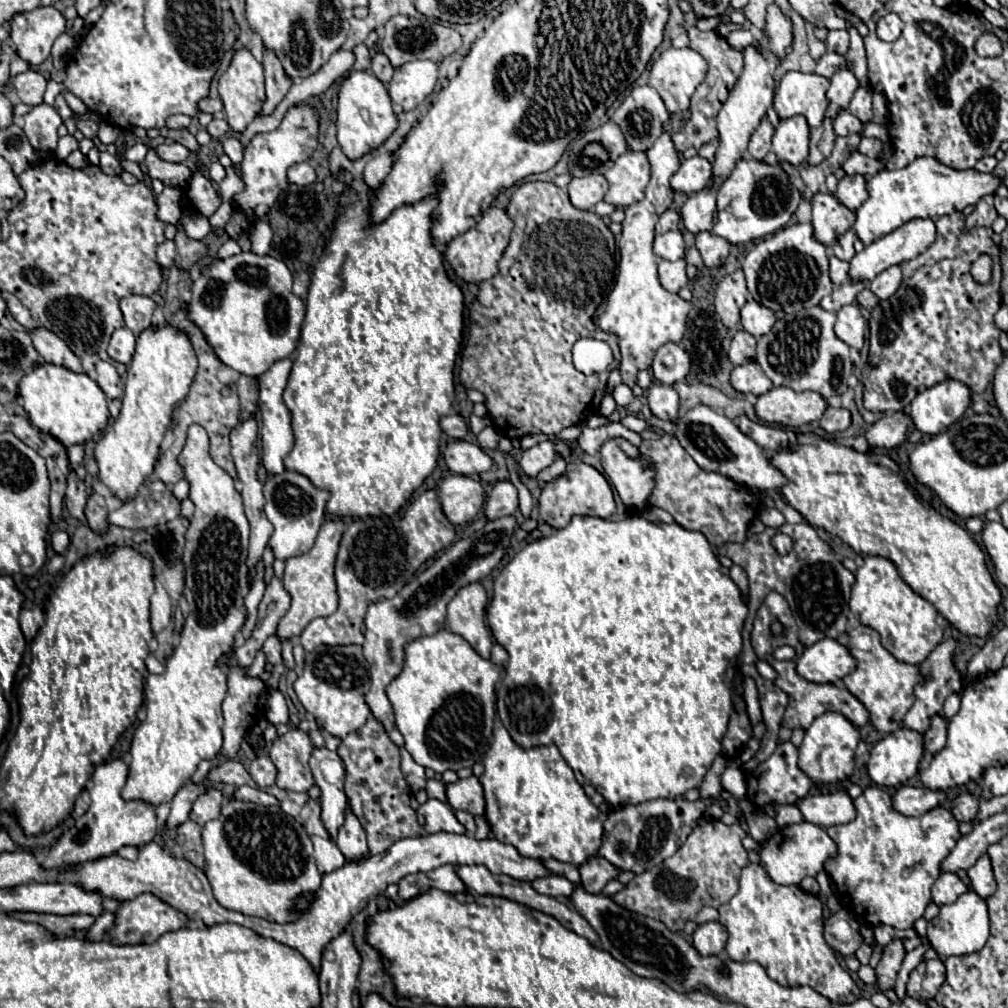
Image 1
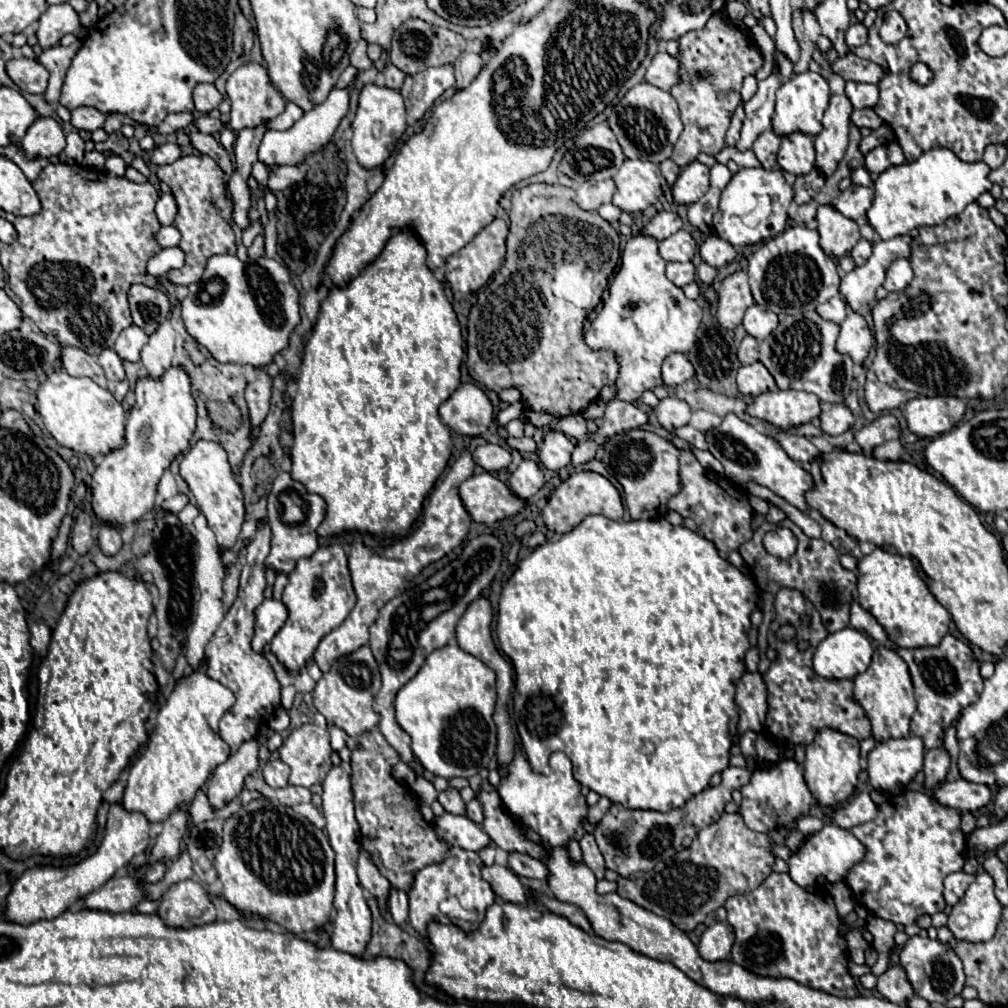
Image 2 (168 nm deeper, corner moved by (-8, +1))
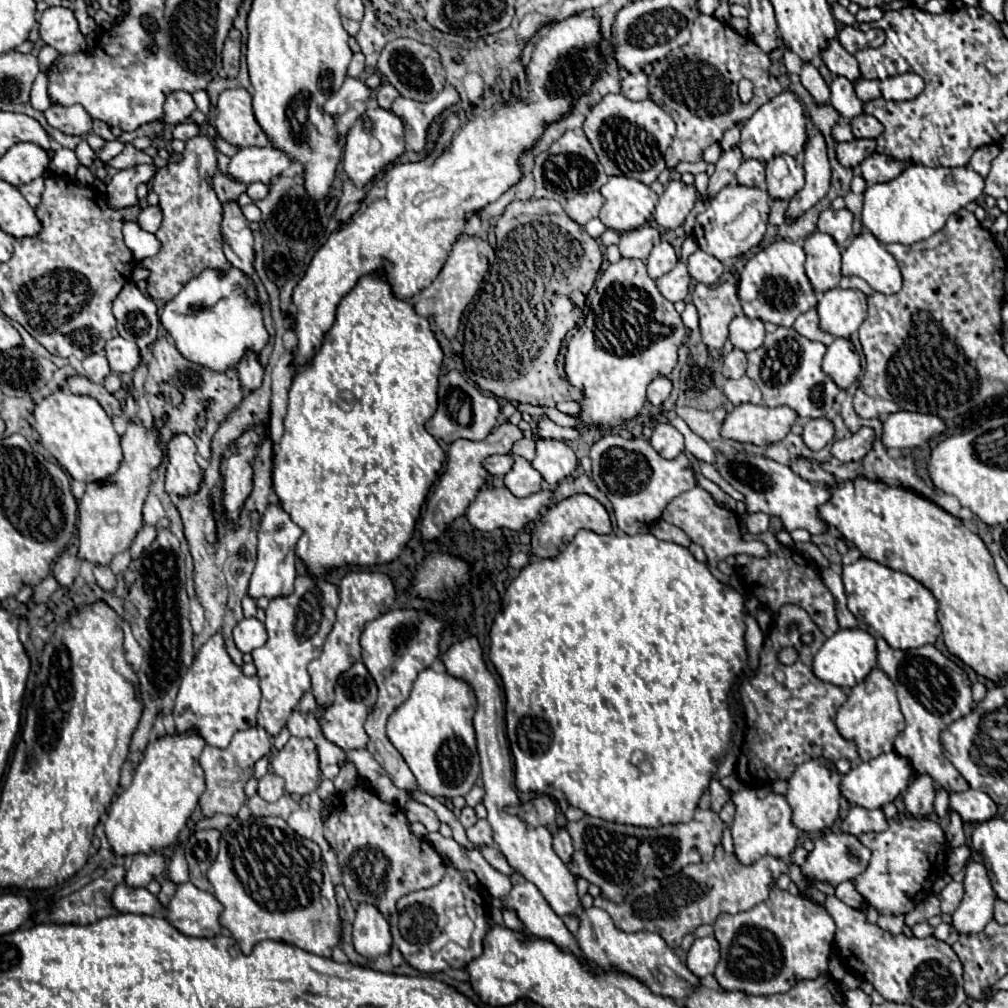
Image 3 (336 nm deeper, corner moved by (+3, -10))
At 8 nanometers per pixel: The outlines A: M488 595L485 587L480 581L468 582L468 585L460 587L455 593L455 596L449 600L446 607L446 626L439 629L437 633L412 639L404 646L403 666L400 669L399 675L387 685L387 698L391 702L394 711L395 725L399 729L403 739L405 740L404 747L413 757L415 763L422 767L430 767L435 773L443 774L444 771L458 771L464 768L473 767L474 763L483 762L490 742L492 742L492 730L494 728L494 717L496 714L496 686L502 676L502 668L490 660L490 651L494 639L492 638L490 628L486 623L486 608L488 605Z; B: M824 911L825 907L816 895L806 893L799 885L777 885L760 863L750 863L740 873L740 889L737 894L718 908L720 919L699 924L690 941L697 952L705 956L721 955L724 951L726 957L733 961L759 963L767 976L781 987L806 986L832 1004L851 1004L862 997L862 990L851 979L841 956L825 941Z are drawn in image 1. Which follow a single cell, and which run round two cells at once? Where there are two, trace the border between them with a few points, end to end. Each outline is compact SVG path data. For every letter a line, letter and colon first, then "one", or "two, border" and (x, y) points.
A: two, border (445, 626), (460, 634), (482, 656), (489, 659)
B: two, border (718, 919), (728, 932), (728, 938), (723, 947), (724, 950)

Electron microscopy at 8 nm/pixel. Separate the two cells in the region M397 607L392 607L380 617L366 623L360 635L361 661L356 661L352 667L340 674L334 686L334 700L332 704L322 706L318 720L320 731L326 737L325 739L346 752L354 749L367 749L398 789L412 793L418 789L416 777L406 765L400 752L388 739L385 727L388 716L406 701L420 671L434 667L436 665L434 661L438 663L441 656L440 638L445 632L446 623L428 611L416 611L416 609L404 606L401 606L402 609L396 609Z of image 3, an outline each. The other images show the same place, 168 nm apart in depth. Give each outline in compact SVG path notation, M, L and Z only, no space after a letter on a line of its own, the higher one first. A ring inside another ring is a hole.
M404 606L396 609L397 607L392 607L380 617L366 623L360 635L361 661L374 678L377 688L376 704L364 723L364 730L369 737L365 749L380 763L398 789L412 793L418 789L416 777L388 739L385 727L388 716L406 701L420 671L434 667L434 661L438 663L441 656L440 638L445 632L446 623L428 611L416 611Z
M356 661L352 667L340 674L334 686L334 700L332 704L323 705L319 714L319 727L325 739L346 752L367 747L368 734L364 730L369 711L376 704L377 688L362 661Z

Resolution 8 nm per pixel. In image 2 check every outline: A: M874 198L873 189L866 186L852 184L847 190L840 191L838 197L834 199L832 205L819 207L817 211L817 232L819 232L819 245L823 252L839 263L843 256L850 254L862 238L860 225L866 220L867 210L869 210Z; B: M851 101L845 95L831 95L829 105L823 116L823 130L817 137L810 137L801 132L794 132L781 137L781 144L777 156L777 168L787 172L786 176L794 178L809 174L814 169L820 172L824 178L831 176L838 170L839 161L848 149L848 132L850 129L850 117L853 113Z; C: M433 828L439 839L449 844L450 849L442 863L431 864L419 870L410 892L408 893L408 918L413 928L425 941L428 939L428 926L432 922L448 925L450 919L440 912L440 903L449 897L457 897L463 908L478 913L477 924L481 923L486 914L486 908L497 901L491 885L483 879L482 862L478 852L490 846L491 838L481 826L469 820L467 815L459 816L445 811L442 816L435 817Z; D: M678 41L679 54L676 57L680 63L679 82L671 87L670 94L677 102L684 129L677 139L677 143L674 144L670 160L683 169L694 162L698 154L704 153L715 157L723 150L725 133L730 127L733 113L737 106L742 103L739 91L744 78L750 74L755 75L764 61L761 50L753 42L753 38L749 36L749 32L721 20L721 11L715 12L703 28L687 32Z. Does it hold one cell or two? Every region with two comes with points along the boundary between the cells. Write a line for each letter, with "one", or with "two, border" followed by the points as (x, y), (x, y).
A: two, border (832, 204), (839, 212), (858, 224)
B: two, border (813, 138), (815, 153), (814, 168)
C: two, border (450, 847), (456, 846), (462, 850), (470, 850), (477, 853)
D: one

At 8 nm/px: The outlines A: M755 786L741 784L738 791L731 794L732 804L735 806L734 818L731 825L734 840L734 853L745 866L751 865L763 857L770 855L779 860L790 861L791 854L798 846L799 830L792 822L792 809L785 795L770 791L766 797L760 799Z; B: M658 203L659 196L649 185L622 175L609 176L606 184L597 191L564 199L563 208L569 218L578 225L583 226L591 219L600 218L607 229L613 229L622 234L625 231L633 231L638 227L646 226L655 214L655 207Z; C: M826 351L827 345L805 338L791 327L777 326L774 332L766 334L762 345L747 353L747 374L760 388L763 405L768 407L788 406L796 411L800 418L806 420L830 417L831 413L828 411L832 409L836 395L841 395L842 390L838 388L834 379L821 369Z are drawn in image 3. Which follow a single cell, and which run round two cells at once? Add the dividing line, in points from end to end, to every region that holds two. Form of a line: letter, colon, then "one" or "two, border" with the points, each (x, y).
A: one
B: two, border (599, 190), (604, 199), (604, 203), (598, 212), (599, 217)
C: one

